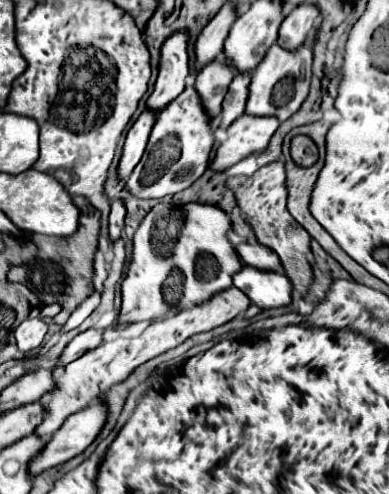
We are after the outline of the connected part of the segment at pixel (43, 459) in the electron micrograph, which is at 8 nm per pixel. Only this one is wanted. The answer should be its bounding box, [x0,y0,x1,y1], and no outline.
[28,404,106,476]

